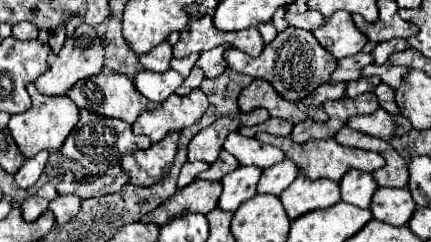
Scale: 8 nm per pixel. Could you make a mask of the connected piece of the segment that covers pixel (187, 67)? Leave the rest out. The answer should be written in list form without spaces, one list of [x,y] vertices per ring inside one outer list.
[[[187,55],[187,57],[181,57],[181,59],[171,59],[171,69],[181,73],[183,77],[189,77],[189,71],[193,69],[197,57],[199,55]]]

